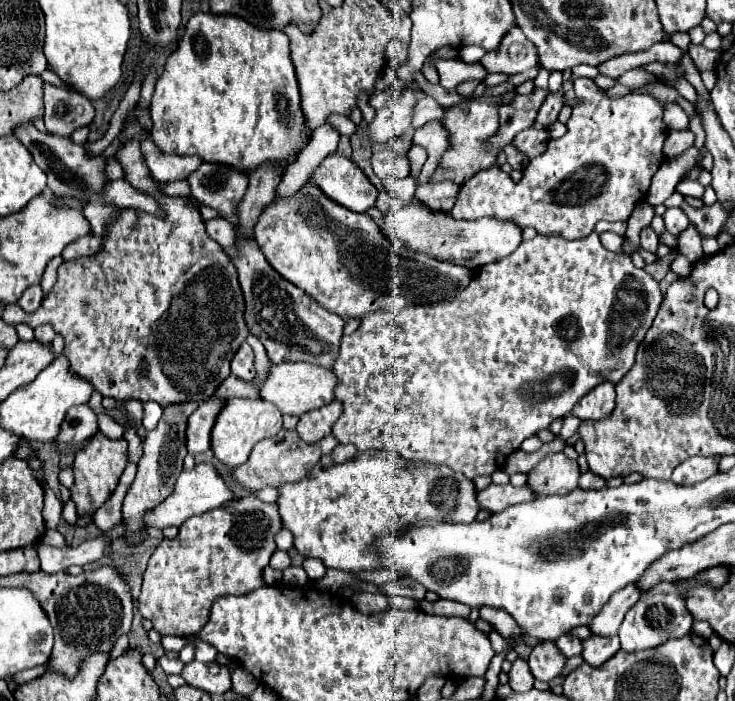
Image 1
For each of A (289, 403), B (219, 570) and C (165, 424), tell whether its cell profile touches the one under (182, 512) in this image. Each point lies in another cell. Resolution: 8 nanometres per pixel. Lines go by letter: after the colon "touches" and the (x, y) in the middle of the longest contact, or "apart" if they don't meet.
A: apart
B: touches (206, 510)
C: touches (159, 502)

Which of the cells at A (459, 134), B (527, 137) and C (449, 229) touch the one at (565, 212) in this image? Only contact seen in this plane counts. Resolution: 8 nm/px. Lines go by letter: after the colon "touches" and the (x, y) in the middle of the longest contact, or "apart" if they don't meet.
A: touches (477, 172)
B: touches (543, 152)
C: touches (484, 217)

